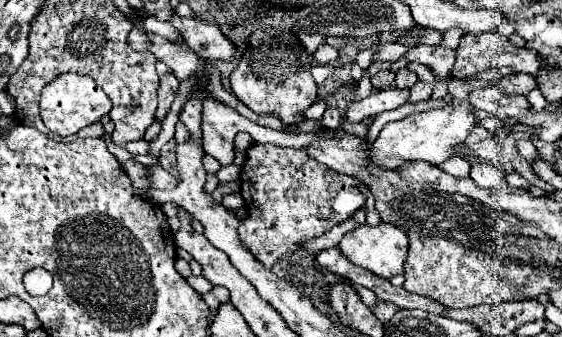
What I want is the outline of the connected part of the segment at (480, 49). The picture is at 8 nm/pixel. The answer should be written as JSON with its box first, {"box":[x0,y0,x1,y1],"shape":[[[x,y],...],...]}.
{"box":[451,32,541,78],"shape":[[[501,32],[463,34],[463,38],[457,46],[457,56],[455,56],[455,64],[451,68],[451,76],[453,78],[471,78],[473,74],[493,70],[493,68],[501,68],[501,66],[511,66],[515,72],[525,72],[525,74],[535,76],[537,68],[541,68],[541,60],[537,60],[537,56],[533,56],[533,52],[529,52],[529,48],[513,46],[509,42],[509,38],[503,36]]]}

